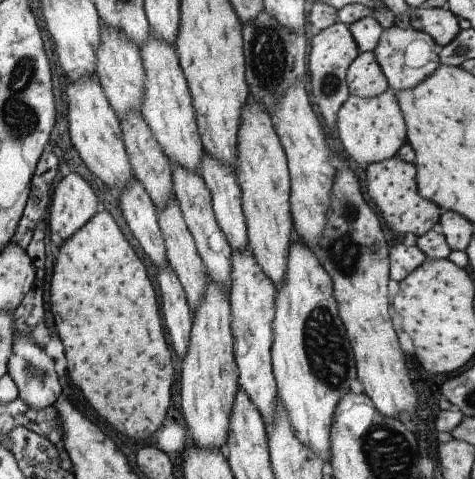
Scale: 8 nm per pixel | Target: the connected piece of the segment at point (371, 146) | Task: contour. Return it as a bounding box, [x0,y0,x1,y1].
[337,89,407,166]

